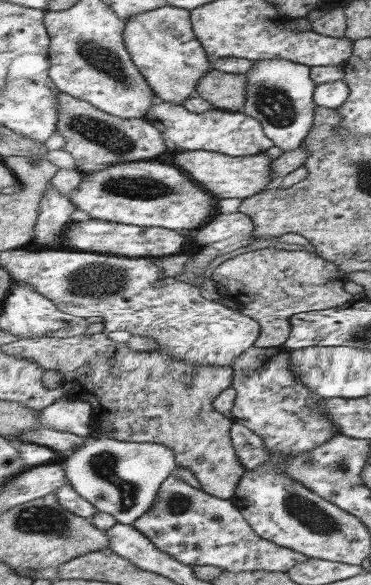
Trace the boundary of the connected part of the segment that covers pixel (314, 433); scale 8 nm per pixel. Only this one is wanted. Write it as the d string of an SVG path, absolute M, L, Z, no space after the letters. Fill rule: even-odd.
M254 345L237 357L231 368L230 388L235 390L236 396L228 416L233 423L239 423L261 436L268 452L278 456L296 456L310 452L337 436L335 424L321 416L318 409L320 396L293 380L295 376L289 370L289 356L283 346L261 348Z

